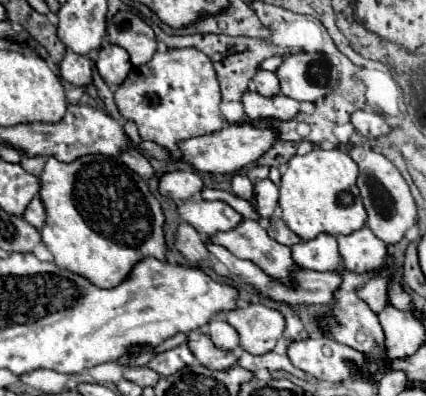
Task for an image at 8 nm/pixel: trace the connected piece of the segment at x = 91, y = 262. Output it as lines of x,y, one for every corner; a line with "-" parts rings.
102,154
80,156
74,162
48,158
44,172
40,174
40,198
46,208
46,222
40,230
42,242
54,254
56,264
76,274
84,274
90,282
96,282
96,286
112,288
120,284
132,266
146,256
166,260
166,242
162,230
164,214
160,202
150,192
146,180
118,158
108,158

